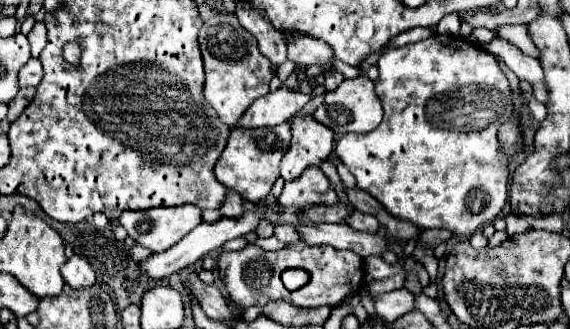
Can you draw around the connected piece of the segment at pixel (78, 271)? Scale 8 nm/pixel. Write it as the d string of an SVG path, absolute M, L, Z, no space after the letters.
M72 256L70 260L66 260L66 264L62 266L62 278L74 290L90 288L96 284L94 270L90 268L90 264L82 256Z

